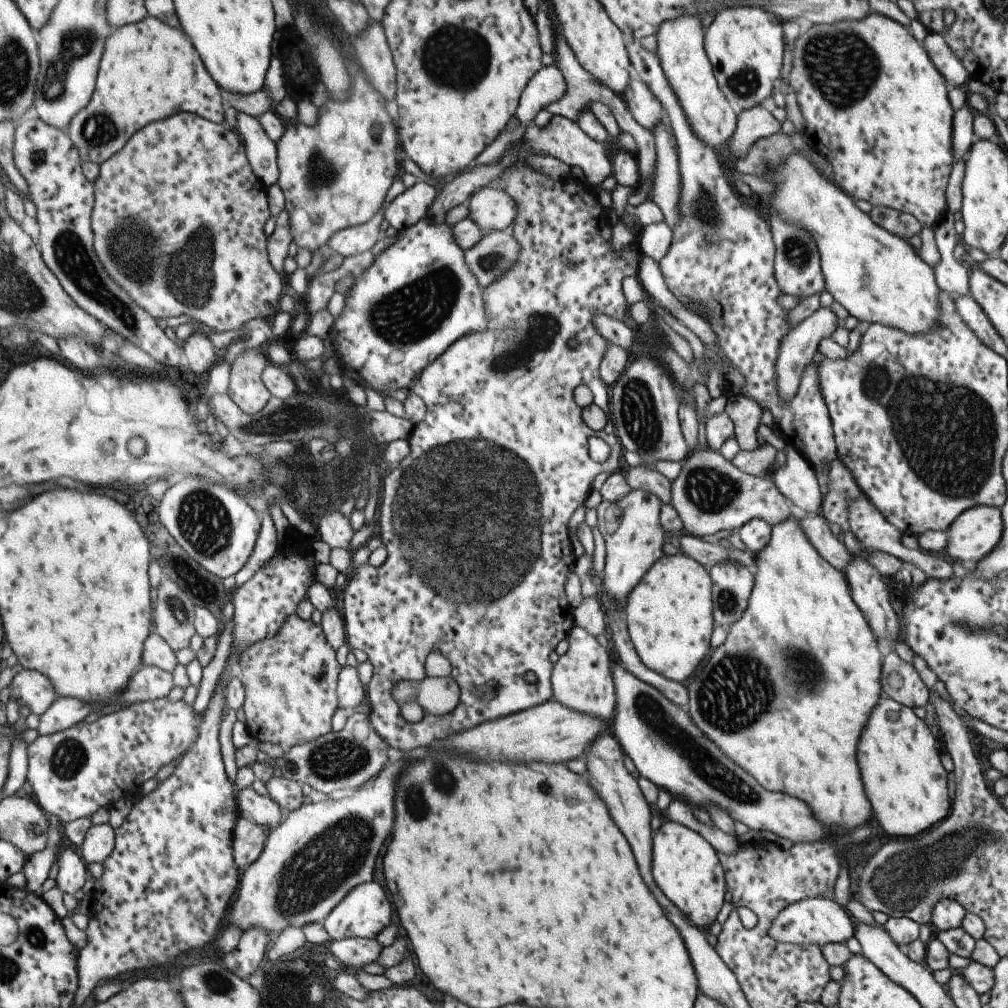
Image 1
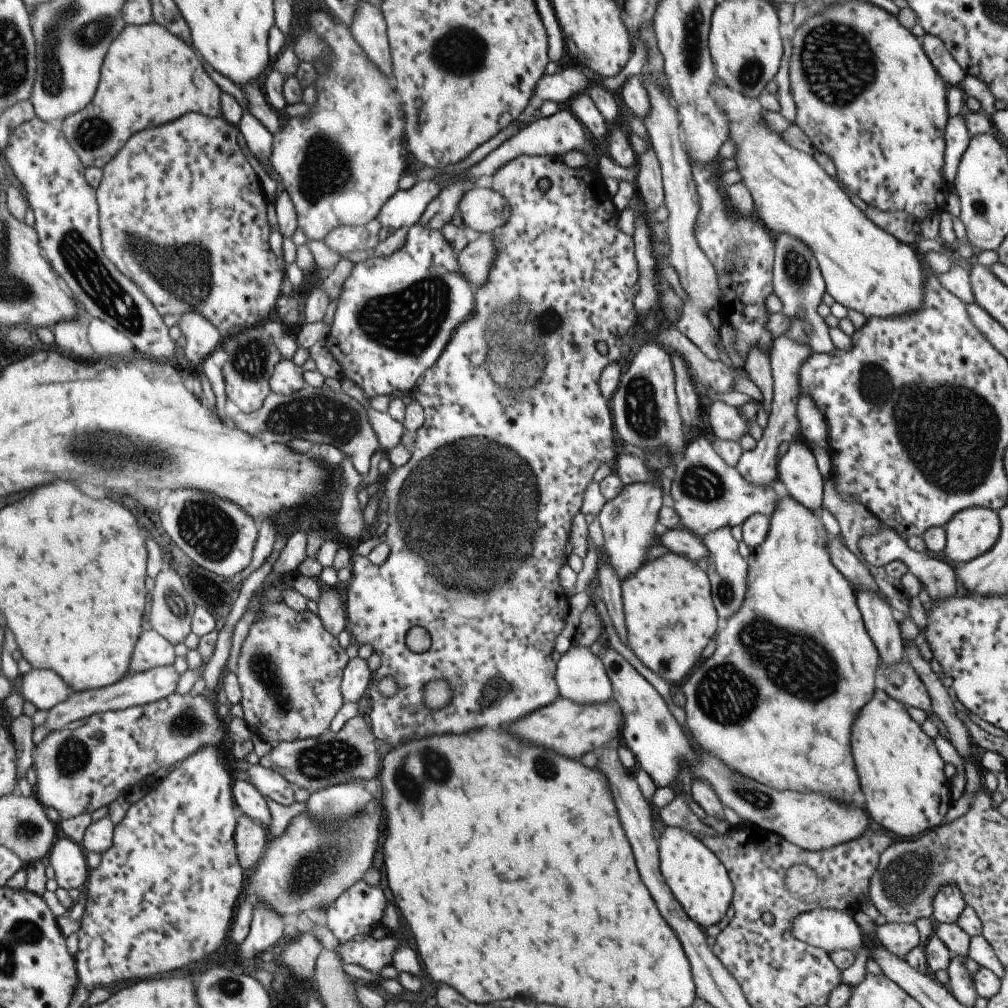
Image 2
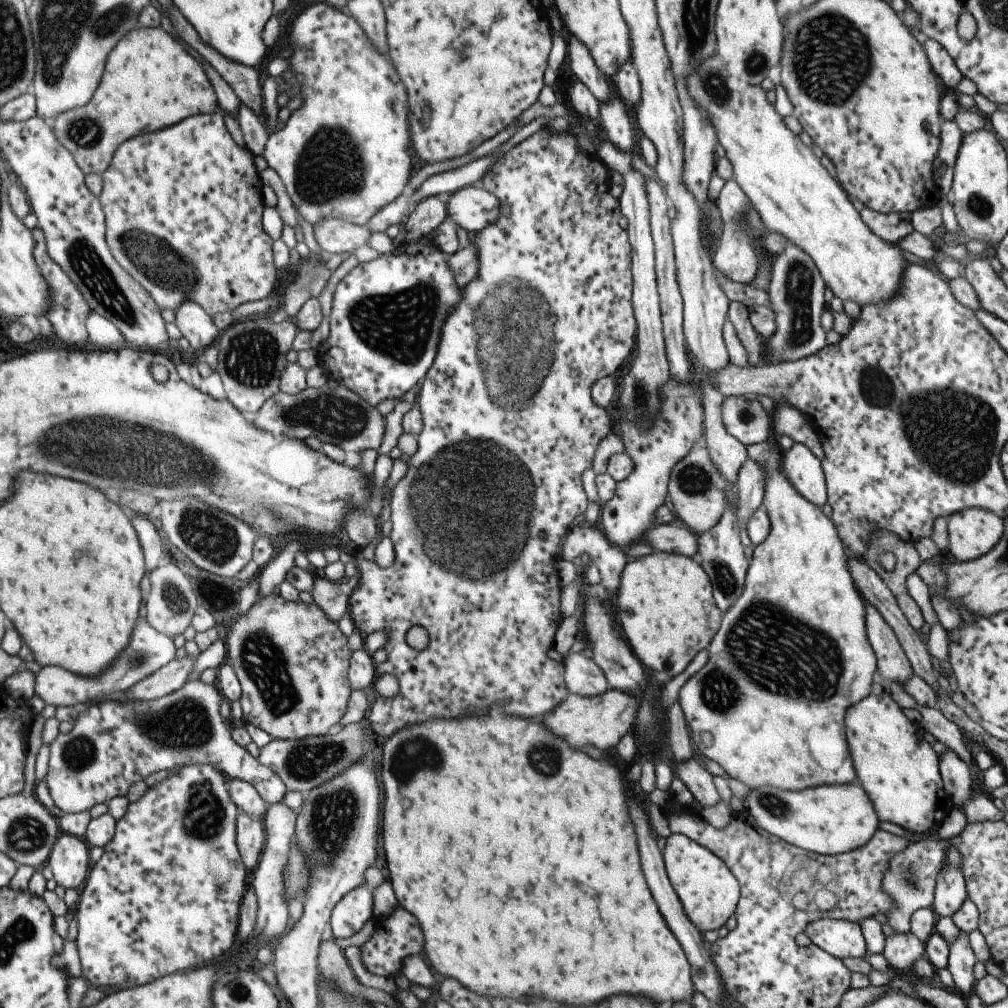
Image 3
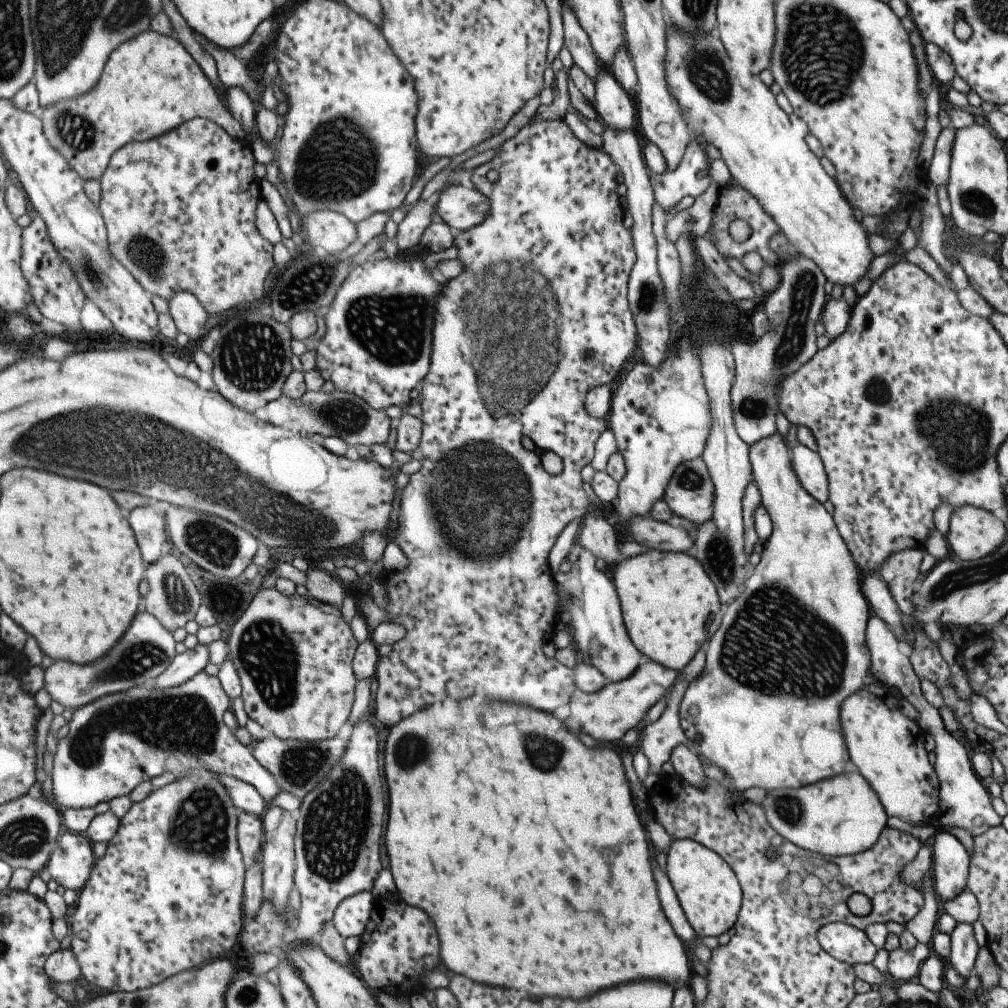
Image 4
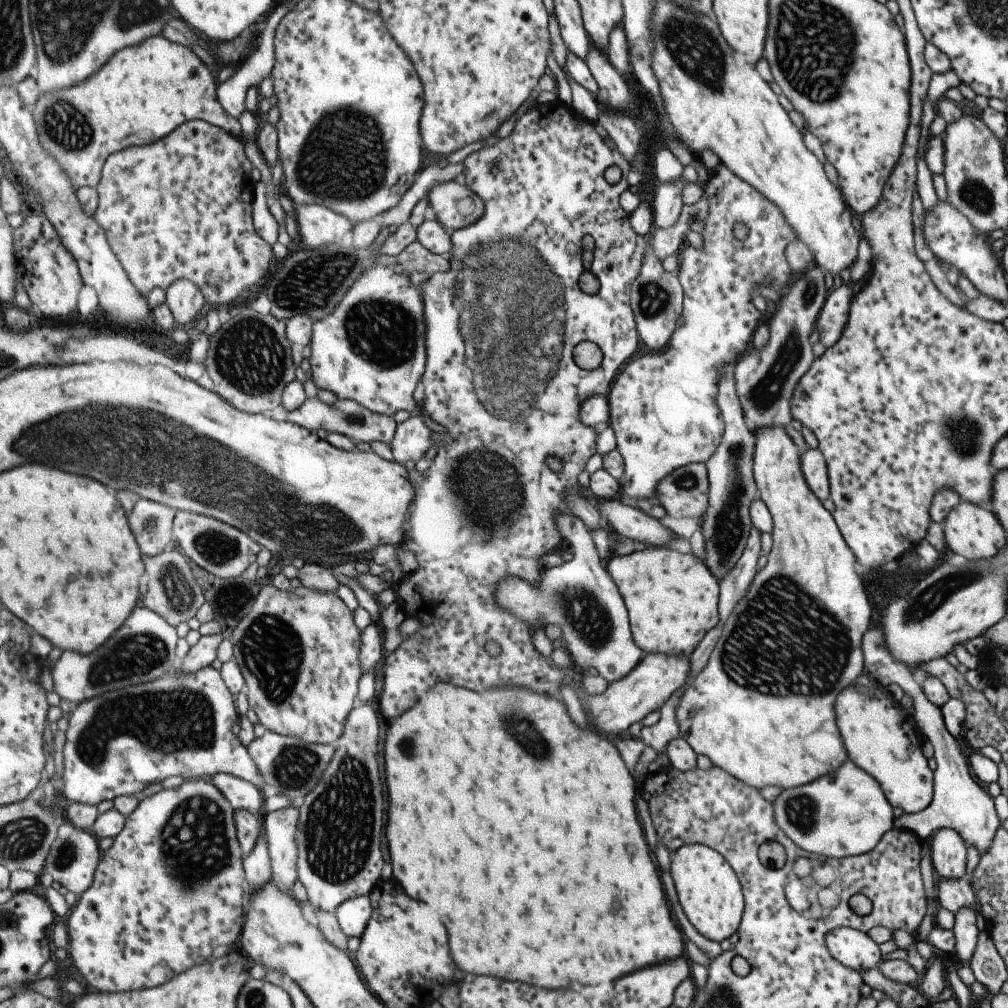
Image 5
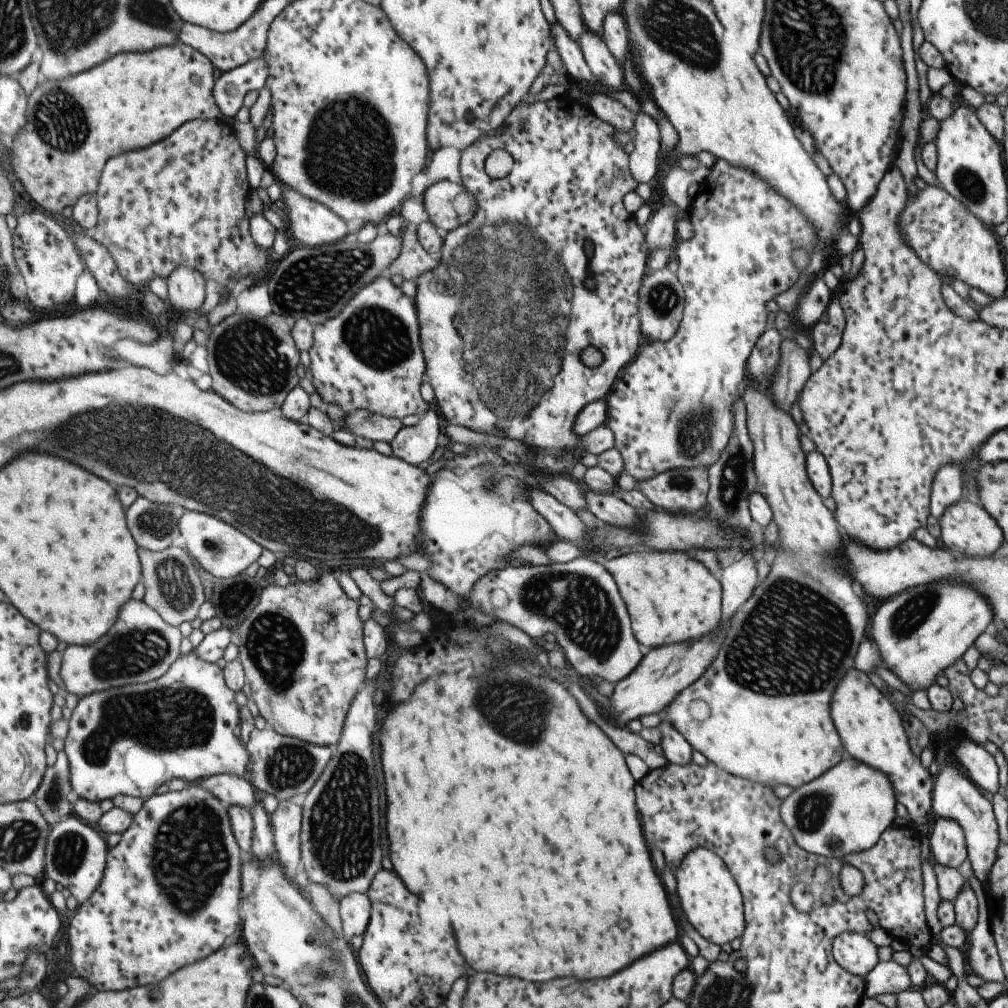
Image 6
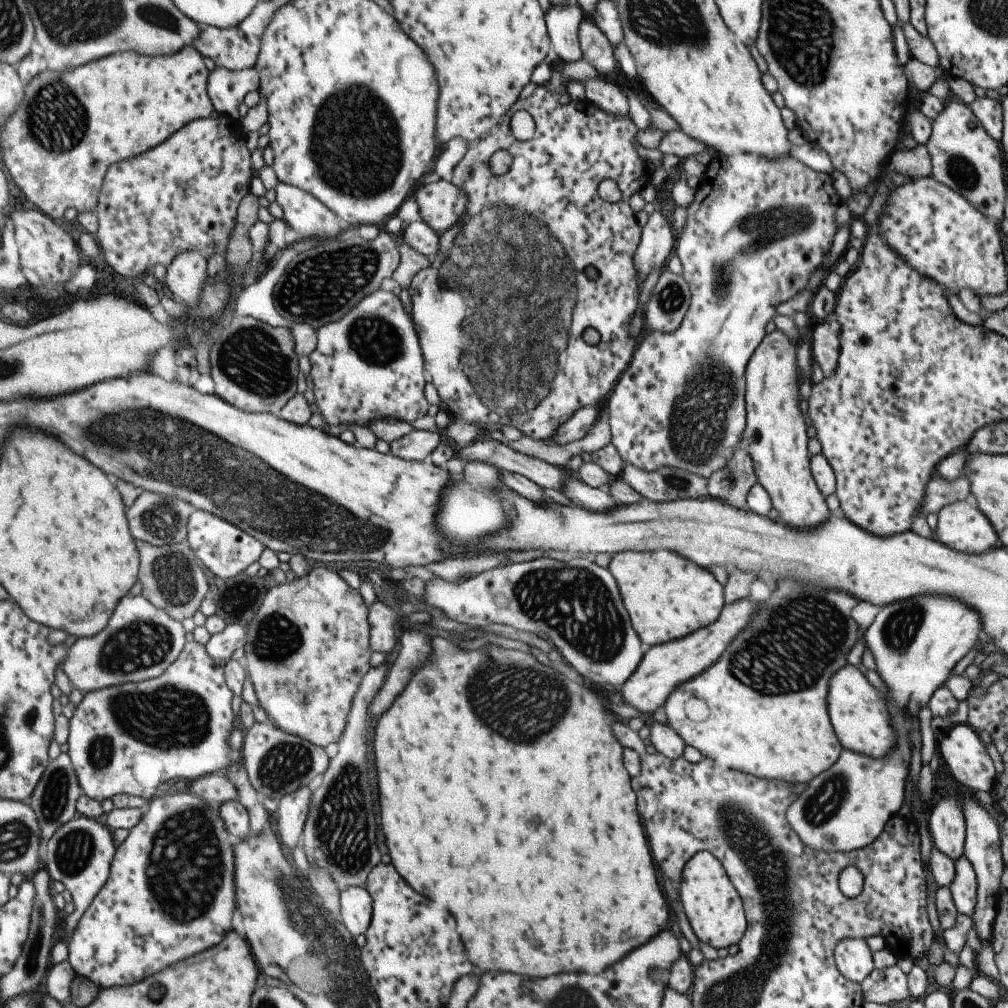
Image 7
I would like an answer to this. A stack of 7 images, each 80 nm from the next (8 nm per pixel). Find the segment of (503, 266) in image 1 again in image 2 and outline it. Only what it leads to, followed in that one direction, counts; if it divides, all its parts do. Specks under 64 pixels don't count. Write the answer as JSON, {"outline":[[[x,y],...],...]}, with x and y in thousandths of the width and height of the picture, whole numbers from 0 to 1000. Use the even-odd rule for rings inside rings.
{"outline":[[[477,231],[473,238],[463,241],[452,251],[455,272],[467,286],[479,282],[490,250],[488,232]]]}

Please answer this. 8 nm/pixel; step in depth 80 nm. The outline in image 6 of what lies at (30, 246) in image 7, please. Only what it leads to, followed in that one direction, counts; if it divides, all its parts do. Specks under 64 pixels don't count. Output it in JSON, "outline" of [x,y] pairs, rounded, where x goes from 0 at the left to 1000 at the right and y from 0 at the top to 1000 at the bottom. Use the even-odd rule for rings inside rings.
{"outline":[[[25,210],[16,216],[16,224],[12,228],[12,254],[15,264],[19,268],[27,286],[27,298],[43,308],[53,308],[59,306],[72,296],[72,288],[75,286],[76,276],[79,274],[81,263],[78,251],[72,244],[72,239],[68,232],[59,224],[59,219],[47,210]]]}

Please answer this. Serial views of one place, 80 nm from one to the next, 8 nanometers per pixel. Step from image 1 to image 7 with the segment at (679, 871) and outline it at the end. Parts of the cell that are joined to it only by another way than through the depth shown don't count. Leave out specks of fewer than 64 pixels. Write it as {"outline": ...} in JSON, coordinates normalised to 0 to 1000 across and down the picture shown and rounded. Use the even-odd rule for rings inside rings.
{"outline":[[[693,844],[679,857],[675,868],[673,893],[690,932],[709,942],[732,937],[741,916],[735,892],[716,857],[704,845]]]}

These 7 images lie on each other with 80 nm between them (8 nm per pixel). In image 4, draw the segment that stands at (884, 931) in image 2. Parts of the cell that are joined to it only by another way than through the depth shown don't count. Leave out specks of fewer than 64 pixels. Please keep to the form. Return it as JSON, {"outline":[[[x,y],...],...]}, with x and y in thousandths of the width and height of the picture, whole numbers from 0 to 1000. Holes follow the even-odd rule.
{"outline":[[[906,935],[906,938],[906,942],[903,944],[898,943],[894,938],[889,942],[882,944],[879,956],[880,964],[891,974],[908,971],[913,955],[924,945],[921,937]]]}

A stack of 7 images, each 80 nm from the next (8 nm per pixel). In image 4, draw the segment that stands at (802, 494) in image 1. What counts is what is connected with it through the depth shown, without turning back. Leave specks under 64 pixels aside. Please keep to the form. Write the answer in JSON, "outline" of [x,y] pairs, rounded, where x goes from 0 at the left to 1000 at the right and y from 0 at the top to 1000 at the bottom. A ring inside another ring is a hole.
{"outline":[[[795,440],[785,448],[785,462],[793,480],[807,495],[816,500],[821,496],[821,484],[813,452]]]}

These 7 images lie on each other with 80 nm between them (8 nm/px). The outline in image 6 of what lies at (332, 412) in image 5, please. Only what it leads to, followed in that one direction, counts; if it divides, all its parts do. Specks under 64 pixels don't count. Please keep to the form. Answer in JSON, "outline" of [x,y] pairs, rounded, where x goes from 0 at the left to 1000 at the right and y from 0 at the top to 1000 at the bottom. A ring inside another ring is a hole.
{"outline":[[[360,406],[346,409],[346,411],[340,409],[339,419],[340,423],[335,424],[336,426],[341,426],[358,435],[369,438],[379,437],[384,439],[390,437],[392,431],[396,429],[396,425],[400,423],[392,414],[373,412]]]}

